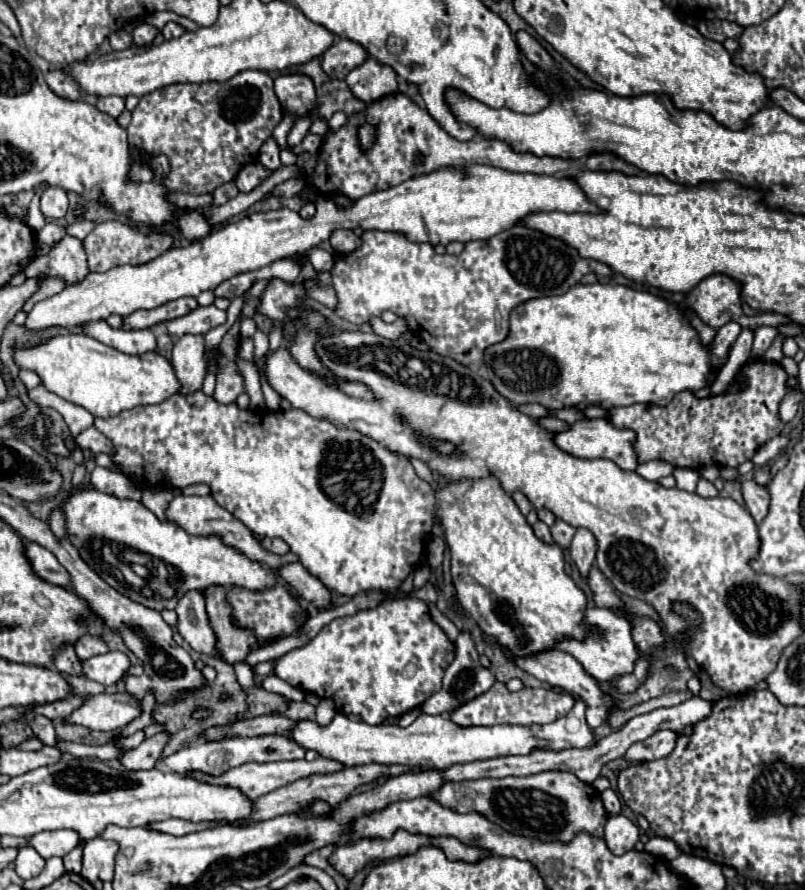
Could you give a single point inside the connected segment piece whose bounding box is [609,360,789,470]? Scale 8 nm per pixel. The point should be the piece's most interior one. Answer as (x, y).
(725, 430)

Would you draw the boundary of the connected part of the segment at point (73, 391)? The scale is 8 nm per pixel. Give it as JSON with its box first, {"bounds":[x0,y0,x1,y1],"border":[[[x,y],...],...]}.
{"bounds":[13,334,179,418],"border":[[[57,334],[37,346],[15,346],[13,360],[19,368],[37,372],[49,392],[101,418],[117,416],[135,406],[157,404],[179,392],[171,362],[157,352],[129,356],[85,334]]]}

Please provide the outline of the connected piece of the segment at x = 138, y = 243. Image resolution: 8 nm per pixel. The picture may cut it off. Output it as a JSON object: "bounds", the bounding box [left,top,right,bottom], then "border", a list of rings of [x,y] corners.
{"bounds":[83,220,173,272],"border":[[[107,220],[95,226],[95,230],[83,240],[85,252],[87,252],[87,264],[91,272],[105,272],[111,270],[113,266],[121,266],[121,264],[145,264],[153,258],[157,258],[159,254],[163,254],[165,250],[169,250],[173,246],[173,236],[167,232],[143,232],[133,228],[127,222],[121,220]]]}

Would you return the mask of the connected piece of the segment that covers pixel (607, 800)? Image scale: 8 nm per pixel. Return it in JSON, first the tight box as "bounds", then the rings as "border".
{"bounds":[601,788,621,816],"border":[[[609,788],[609,790],[605,790],[605,792],[601,794],[601,798],[603,798],[603,806],[605,806],[607,814],[609,814],[609,816],[617,816],[619,810],[621,810],[621,802],[619,802],[617,794]]]}

